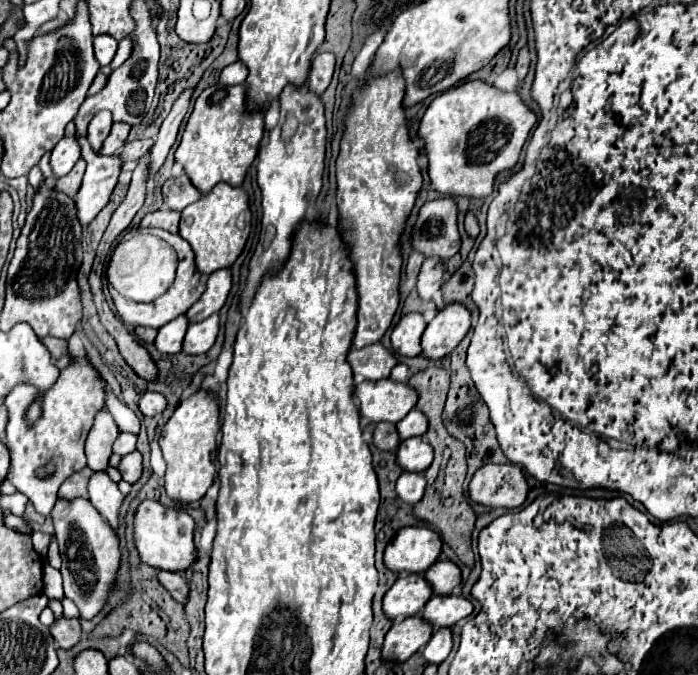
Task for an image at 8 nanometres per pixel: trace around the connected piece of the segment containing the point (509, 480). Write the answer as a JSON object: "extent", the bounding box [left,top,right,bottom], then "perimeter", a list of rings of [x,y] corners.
{"extent":[469,464,529,508],"perimeter":[[[485,464],[475,472],[469,494],[475,504],[519,508],[527,500],[529,484],[523,470],[515,464]]]}

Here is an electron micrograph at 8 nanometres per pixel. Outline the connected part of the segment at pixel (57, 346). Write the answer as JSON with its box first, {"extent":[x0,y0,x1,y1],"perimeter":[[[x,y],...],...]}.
{"extent":[39,336,67,358],"perimeter":[[[45,336],[45,338],[39,338],[47,350],[51,352],[53,358],[61,358],[67,354],[67,342],[65,340],[59,340],[59,338],[51,338],[51,336]]]}

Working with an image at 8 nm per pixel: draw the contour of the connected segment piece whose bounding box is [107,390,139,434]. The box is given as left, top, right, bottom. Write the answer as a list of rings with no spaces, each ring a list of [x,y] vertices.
[[[109,390],[107,392],[107,410],[111,412],[119,432],[131,432],[131,434],[139,434],[139,418],[133,414],[133,410],[129,406],[125,406],[123,402],[117,400],[117,396]]]

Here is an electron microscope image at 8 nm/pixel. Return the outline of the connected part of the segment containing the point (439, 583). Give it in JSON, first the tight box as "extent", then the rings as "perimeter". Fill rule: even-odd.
{"extent":[425,560,461,594],"perimeter":[[[437,560],[427,572],[425,578],[431,582],[435,594],[451,594],[455,586],[461,584],[461,568],[451,560]]]}

